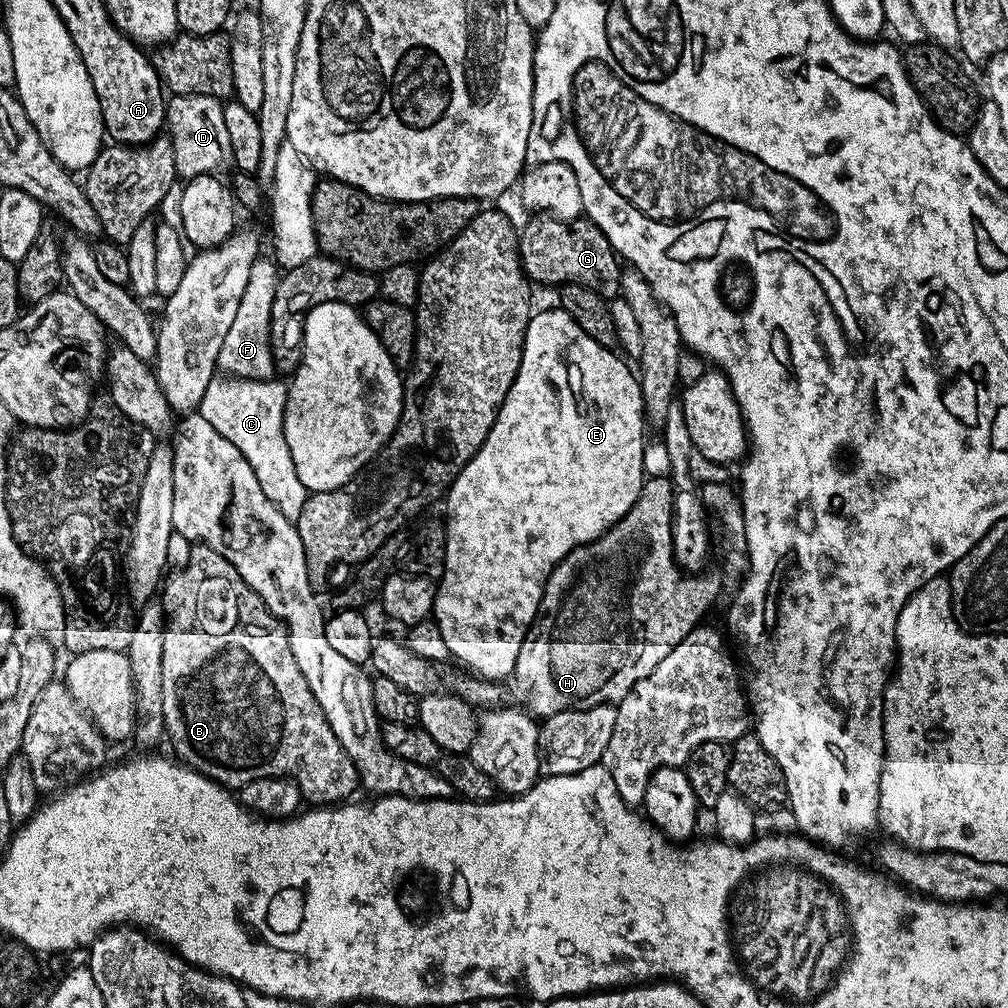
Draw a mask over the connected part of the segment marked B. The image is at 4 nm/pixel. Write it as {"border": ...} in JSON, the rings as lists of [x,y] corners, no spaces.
{"border":[[[197,543],[192,549],[186,566],[175,569],[163,581],[162,603],[166,623],[164,625],[164,641],[162,642],[162,714],[164,715],[164,731],[172,736],[172,748],[177,757],[188,767],[200,772],[203,776],[209,776],[229,790],[238,790],[246,786],[246,782],[255,780],[267,780],[269,778],[291,778],[300,787],[301,797],[309,800],[312,806],[339,806],[351,801],[355,792],[358,792],[360,775],[350,762],[346,750],[334,738],[334,730],[330,730],[330,722],[322,714],[306,678],[302,678],[302,670],[298,670],[298,662],[294,662],[294,654],[288,645],[288,630],[280,623],[271,610],[262,602],[262,598],[253,588],[234,570],[234,566],[218,550],[210,550],[210,546]]]}

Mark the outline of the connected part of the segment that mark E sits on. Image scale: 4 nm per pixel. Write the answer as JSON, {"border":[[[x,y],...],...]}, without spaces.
{"border":[[[553,306],[545,312],[537,311],[528,321],[528,328],[524,332],[520,369],[498,410],[498,418],[486,442],[482,442],[474,458],[470,458],[468,465],[457,474],[456,480],[446,493],[448,520],[446,519],[444,541],[444,575],[438,580],[434,619],[442,630],[442,638],[446,638],[449,653],[453,657],[457,656],[462,663],[469,664],[472,667],[469,669],[481,678],[499,681],[500,676],[511,677],[515,673],[518,650],[540,608],[544,587],[558,562],[562,562],[562,558],[578,546],[598,539],[612,525],[617,524],[628,513],[630,506],[634,506],[642,490],[646,479],[643,468],[643,452],[646,445],[644,399],[637,373],[633,369],[631,372],[627,366],[629,367],[613,349],[598,346],[598,342],[594,342],[594,338],[590,338],[590,334],[586,334],[586,330],[582,330],[582,326],[578,326],[578,322],[574,322],[574,318],[570,318],[570,314],[566,314],[563,308]]]}

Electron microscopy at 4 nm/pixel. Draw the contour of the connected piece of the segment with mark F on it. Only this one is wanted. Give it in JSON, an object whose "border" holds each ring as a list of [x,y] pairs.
{"border":[[[257,258],[250,270],[250,282],[242,290],[242,302],[238,302],[238,315],[226,333],[222,350],[218,350],[217,369],[223,375],[237,376],[239,380],[271,380],[276,367],[270,350],[270,314],[274,306],[274,294],[278,283],[278,265],[275,259]]]}

